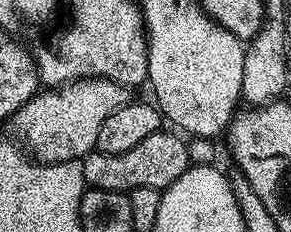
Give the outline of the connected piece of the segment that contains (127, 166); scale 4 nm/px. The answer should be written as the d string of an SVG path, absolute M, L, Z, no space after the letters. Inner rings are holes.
M160 129L157 133L145 137L141 145L133 145L133 149L127 150L126 153L103 153L96 149L90 155L83 156L81 162L84 184L88 188L113 189L124 193L142 187L165 189L173 185L173 181L177 181L177 177L181 177L181 173L185 173L189 166L188 144L182 134L167 130L171 129Z

